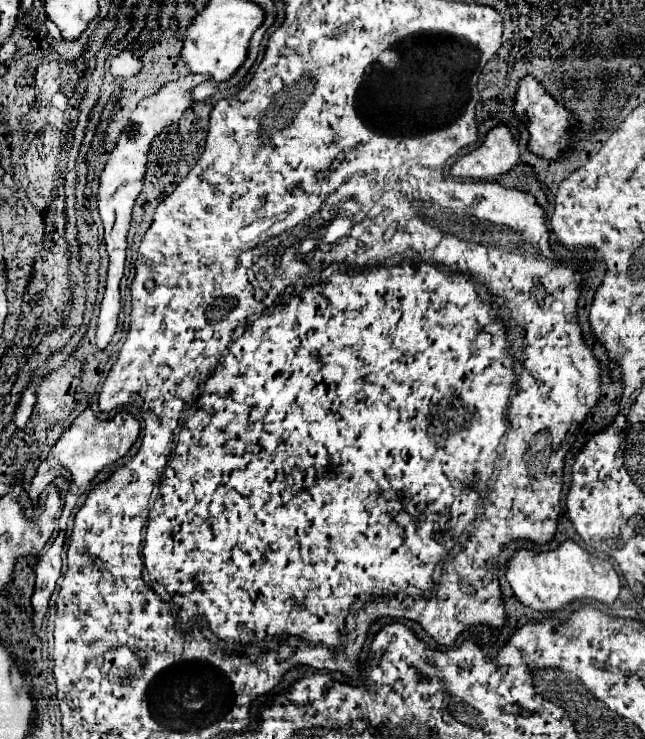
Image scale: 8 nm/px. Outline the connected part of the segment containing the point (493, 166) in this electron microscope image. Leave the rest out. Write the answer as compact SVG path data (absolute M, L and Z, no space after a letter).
M496 126L476 150L460 156L452 164L450 174L456 178L494 178L508 172L518 162L518 154L518 144L510 128Z

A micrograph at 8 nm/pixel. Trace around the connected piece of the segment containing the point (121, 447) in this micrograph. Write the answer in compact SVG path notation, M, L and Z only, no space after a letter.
M86 408L72 424L70 428L58 438L58 442L52 446L48 458L38 466L36 476L32 478L32 486L30 486L30 500L36 506L38 504L38 496L42 494L42 490L58 476L64 476L64 472L70 474L70 492L74 496L80 496L86 492L90 480L106 466L110 466L112 462L116 462L118 458L126 456L130 446L136 442L140 432L140 424L138 420L130 414L130 412L118 412L114 418L110 420L100 420L98 416L94 416L94 412L90 408Z

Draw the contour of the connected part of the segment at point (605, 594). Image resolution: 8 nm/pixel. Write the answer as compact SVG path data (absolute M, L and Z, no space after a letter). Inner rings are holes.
M564 540L556 550L538 552L520 548L506 564L506 578L516 594L516 598L534 610L560 610L572 600L598 600L612 604L620 592L620 580L612 564L592 556L588 550L580 548L574 540Z

